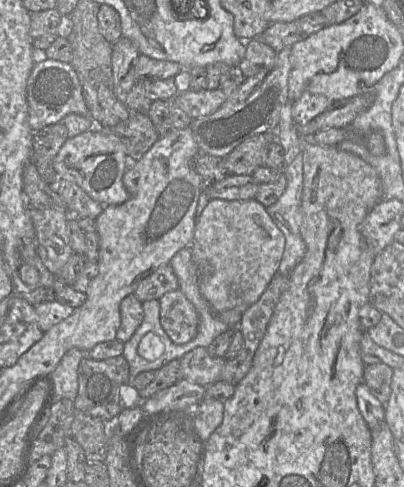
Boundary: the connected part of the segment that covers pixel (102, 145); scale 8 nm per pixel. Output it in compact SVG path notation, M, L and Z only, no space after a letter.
M97 127L68 138L53 160L53 168L58 179L75 182L103 206L120 205L129 199L130 195L122 178L130 164L122 142L115 135Z

